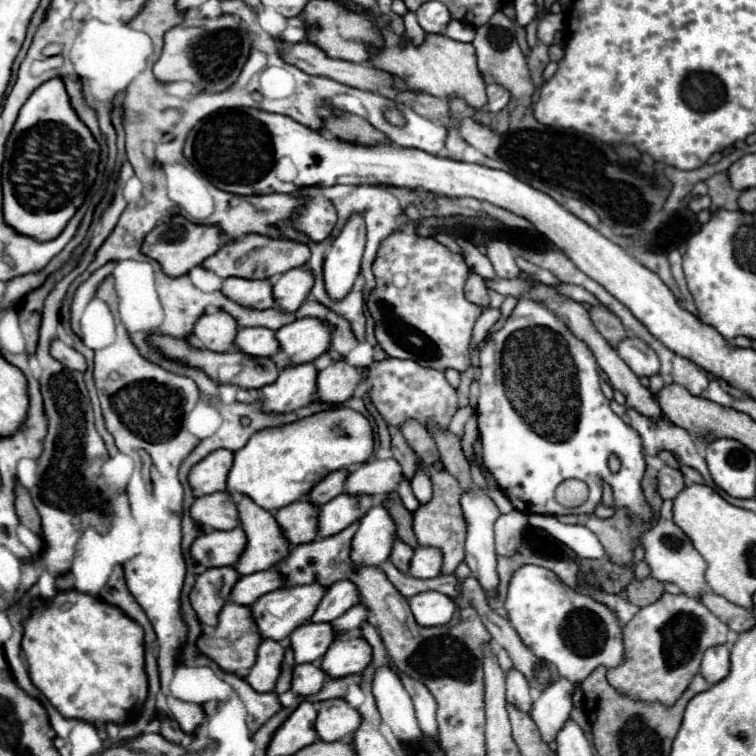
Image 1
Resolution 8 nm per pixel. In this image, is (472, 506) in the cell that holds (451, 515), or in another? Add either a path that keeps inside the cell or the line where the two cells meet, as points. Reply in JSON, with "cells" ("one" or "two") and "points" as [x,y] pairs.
{"cells":"two","points":[[464,492],[460,498],[463,515],[468,527],[466,543],[464,546],[464,562]]}

